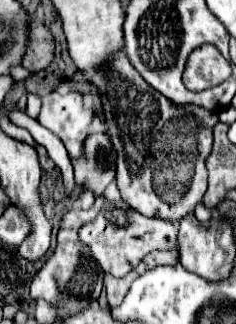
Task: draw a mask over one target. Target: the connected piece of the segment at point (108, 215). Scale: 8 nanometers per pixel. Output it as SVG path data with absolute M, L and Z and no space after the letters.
M106 200L98 216L92 222L84 224L78 236L90 248L90 254L102 266L102 270L116 278L122 278L128 272L132 272L152 250L178 248L178 228L172 222L142 216L140 212L134 212L124 200Z

